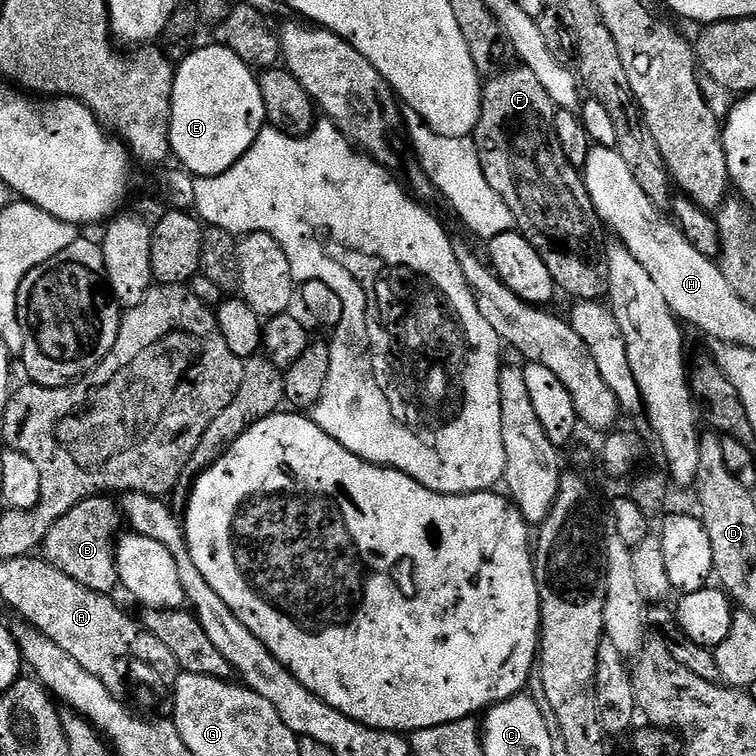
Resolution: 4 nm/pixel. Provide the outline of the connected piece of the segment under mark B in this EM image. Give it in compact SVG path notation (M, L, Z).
M107 499L83 500L62 519L54 522L44 539L42 556L49 564L62 570L66 578L74 578L74 582L86 590L112 594L120 583L120 576L116 572L116 516L104 500Z

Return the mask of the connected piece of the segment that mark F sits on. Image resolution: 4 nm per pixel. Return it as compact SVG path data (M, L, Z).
M512 66L493 76L483 85L480 98L480 121L474 133L482 173L491 189L502 198L516 219L515 231L538 250L538 258L546 262L550 278L554 278L561 293L573 296L573 301L603 301L608 294L608 262L605 249L600 249L596 235L602 232L602 221L596 215L594 202L584 185L584 177L562 154L558 134L554 130L557 107L546 94L542 82L534 78L534 70Z

